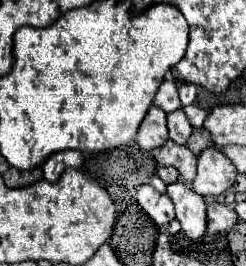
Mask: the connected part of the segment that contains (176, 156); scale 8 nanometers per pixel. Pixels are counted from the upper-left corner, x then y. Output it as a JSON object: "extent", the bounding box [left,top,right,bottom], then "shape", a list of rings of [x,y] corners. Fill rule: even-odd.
{"extent":[152,141,196,183],"shape":[[[166,141],[162,147],[152,151],[154,159],[158,161],[158,165],[172,165],[180,171],[180,175],[184,177],[186,183],[192,183],[194,175],[196,175],[196,155],[184,147],[184,145],[176,145],[172,141]]]}

